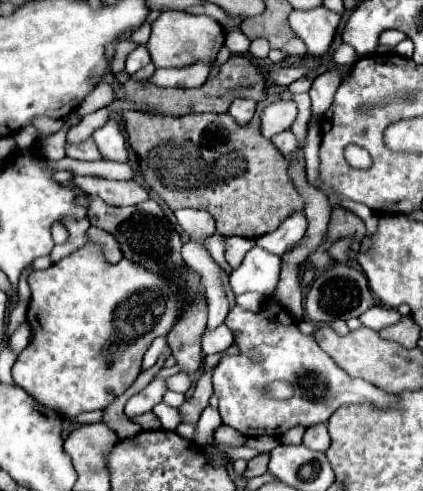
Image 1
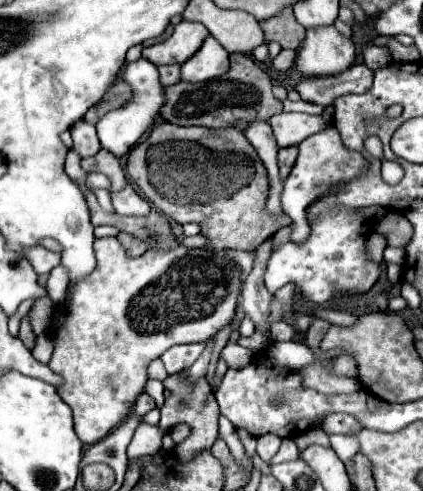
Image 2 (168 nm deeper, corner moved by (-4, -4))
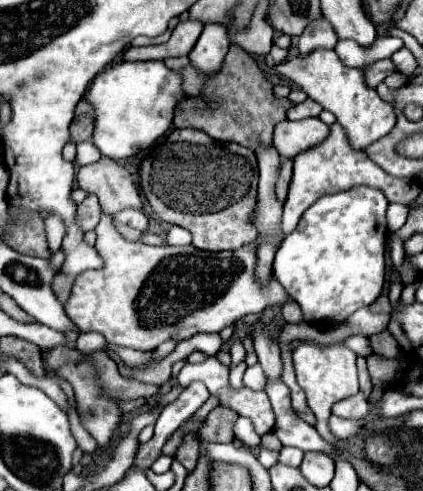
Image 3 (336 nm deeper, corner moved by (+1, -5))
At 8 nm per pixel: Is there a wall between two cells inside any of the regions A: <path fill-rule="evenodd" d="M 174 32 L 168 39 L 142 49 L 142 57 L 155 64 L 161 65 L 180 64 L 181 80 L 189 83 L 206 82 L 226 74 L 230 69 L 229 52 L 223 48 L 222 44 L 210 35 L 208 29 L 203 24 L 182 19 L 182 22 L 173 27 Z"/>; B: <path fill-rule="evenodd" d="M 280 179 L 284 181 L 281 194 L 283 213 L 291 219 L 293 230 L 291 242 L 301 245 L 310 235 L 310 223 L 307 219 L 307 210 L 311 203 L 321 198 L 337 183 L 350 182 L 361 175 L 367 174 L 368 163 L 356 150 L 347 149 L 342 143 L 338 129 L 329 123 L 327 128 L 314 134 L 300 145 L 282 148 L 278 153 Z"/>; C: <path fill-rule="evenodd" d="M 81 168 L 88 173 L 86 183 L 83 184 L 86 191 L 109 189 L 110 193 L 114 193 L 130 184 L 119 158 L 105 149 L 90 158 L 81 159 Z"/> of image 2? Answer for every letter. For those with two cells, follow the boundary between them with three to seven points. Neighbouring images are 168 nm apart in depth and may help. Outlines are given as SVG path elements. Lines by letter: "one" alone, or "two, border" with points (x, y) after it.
A: two, border (209, 35), (196, 50), (181, 64)
B: two, border (298, 147), (295, 162), (285, 181)
C: two, border (88, 173), (93, 171), (101, 172), (109, 180), (109, 188)

